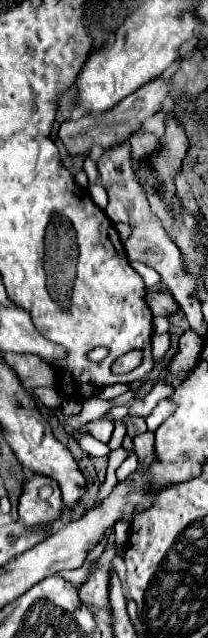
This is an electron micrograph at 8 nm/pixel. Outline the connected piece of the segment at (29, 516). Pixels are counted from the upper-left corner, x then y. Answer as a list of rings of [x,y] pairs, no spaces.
[[[26,471],[22,495],[18,503],[20,521],[28,527],[48,525],[60,517],[62,497],[58,483],[46,475]]]

